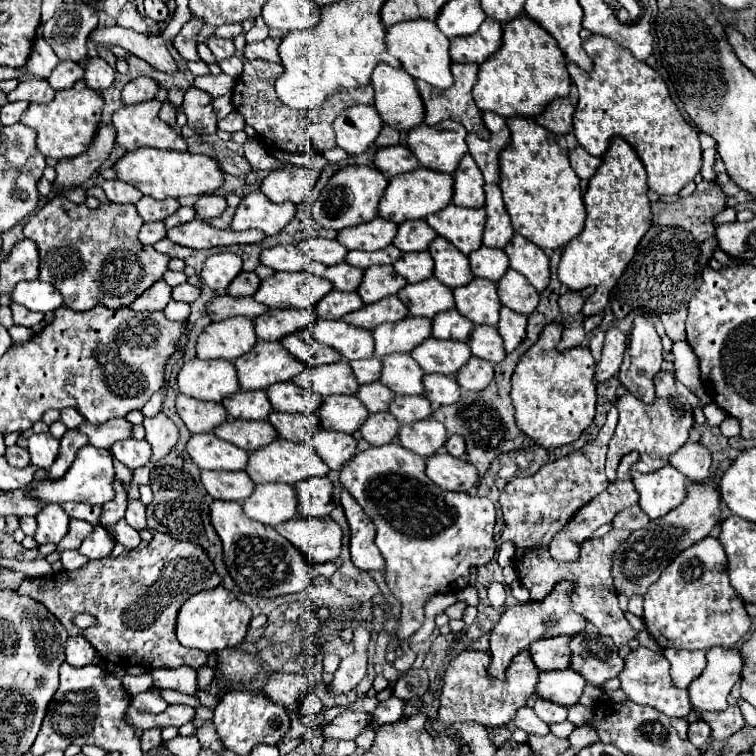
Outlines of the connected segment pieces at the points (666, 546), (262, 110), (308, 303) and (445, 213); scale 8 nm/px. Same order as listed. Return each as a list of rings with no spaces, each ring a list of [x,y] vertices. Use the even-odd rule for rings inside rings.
[[[726,464],[718,468],[718,474],[712,484],[688,484],[686,486],[686,500],[662,516],[660,520],[650,520],[644,528],[634,530],[612,554],[612,578],[614,578],[614,590],[616,594],[622,594],[626,598],[632,598],[634,594],[644,596],[648,586],[654,584],[660,578],[660,572],[676,558],[676,552],[682,552],[684,548],[696,544],[704,536],[710,534],[710,530],[720,522],[720,494],[718,494],[718,478]]]
[[[242,60],[244,72],[236,78],[236,86],[232,90],[232,104],[244,116],[246,124],[252,126],[258,138],[268,148],[278,148],[282,152],[324,152],[336,146],[332,122],[334,118],[348,106],[356,104],[374,104],[374,90],[372,86],[360,86],[354,90],[342,90],[324,100],[322,106],[314,110],[294,110],[286,106],[274,90],[274,80],[280,76],[282,66],[266,60]]]
[[[276,272],[262,280],[254,298],[268,308],[314,308],[332,284],[310,272]]]
[[[448,204],[444,210],[426,216],[426,222],[466,256],[482,246],[482,230],[486,224],[486,212],[482,208]]]

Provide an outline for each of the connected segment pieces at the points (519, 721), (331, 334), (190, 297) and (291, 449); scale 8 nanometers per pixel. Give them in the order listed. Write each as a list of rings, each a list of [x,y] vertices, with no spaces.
[[[530,704],[518,710],[518,714],[516,714],[516,718],[514,718],[514,724],[516,724],[516,728],[520,728],[520,730],[524,730],[524,732],[528,732],[528,734],[536,734],[536,736],[544,736],[544,734],[550,732],[548,724],[544,724],[544,722],[536,716],[536,712],[532,710]]]
[[[316,320],[312,332],[318,342],[332,346],[346,360],[374,356],[374,338],[366,328],[352,328],[344,320]]]
[[[184,282],[184,284],[176,286],[176,288],[172,288],[172,298],[174,300],[182,300],[182,302],[192,304],[198,296],[200,296],[200,288],[192,286],[190,282]]]
[[[284,438],[272,440],[264,448],[252,452],[248,456],[248,466],[246,466],[246,474],[252,478],[254,484],[284,482],[284,484],[294,486],[296,482],[300,482],[304,478],[326,476],[328,472],[330,472],[330,468],[322,462],[322,458],[318,456],[318,452],[308,442],[290,442],[290,440],[284,440]]]

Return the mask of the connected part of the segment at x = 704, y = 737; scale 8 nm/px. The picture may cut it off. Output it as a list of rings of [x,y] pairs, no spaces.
[[[698,720],[698,722],[692,722],[690,724],[690,730],[688,730],[688,740],[692,740],[694,746],[702,748],[710,738],[710,726],[704,722],[704,720]]]

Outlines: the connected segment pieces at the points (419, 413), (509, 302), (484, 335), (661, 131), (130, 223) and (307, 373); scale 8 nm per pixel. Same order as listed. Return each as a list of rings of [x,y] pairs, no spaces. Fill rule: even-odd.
[[[396,396],[388,408],[400,424],[424,420],[432,414],[432,406],[424,396]]]
[[[508,270],[498,282],[498,296],[504,306],[520,314],[532,314],[538,306],[538,292],[516,270]]]
[[[474,326],[470,338],[468,338],[472,356],[488,360],[488,362],[500,362],[506,356],[506,350],[502,346],[502,338],[494,326]]]
[[[592,34],[582,46],[592,58],[594,68],[586,72],[573,62],[566,66],[580,94],[572,118],[578,144],[592,156],[602,156],[608,150],[610,140],[620,136],[640,156],[648,174],[648,188],[656,194],[678,194],[694,180],[702,166],[698,130],[682,118],[664,80],[646,62],[636,60],[628,50],[606,36]]]
[[[56,196],[42,210],[38,210],[24,226],[24,238],[30,238],[38,244],[40,250],[40,280],[50,282],[54,288],[60,288],[64,306],[86,312],[102,304],[110,310],[120,306],[130,306],[146,288],[150,288],[162,274],[168,270],[170,256],[156,252],[152,246],[144,246],[138,240],[138,230],[144,224],[132,204],[110,204],[88,208],[86,204],[74,204],[68,198]]]
[[[346,360],[320,368],[306,368],[304,372],[300,372],[300,376],[294,376],[292,380],[320,396],[354,394],[358,390],[358,382]]]

